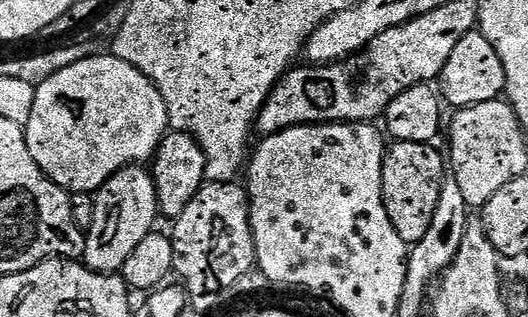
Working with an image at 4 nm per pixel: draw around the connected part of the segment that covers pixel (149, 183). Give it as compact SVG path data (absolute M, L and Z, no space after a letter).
M134 165L115 172L93 195L94 216L85 237L83 262L93 271L119 273L127 265L127 257L143 241L154 234L153 222L159 219L157 190L152 174L144 166Z

